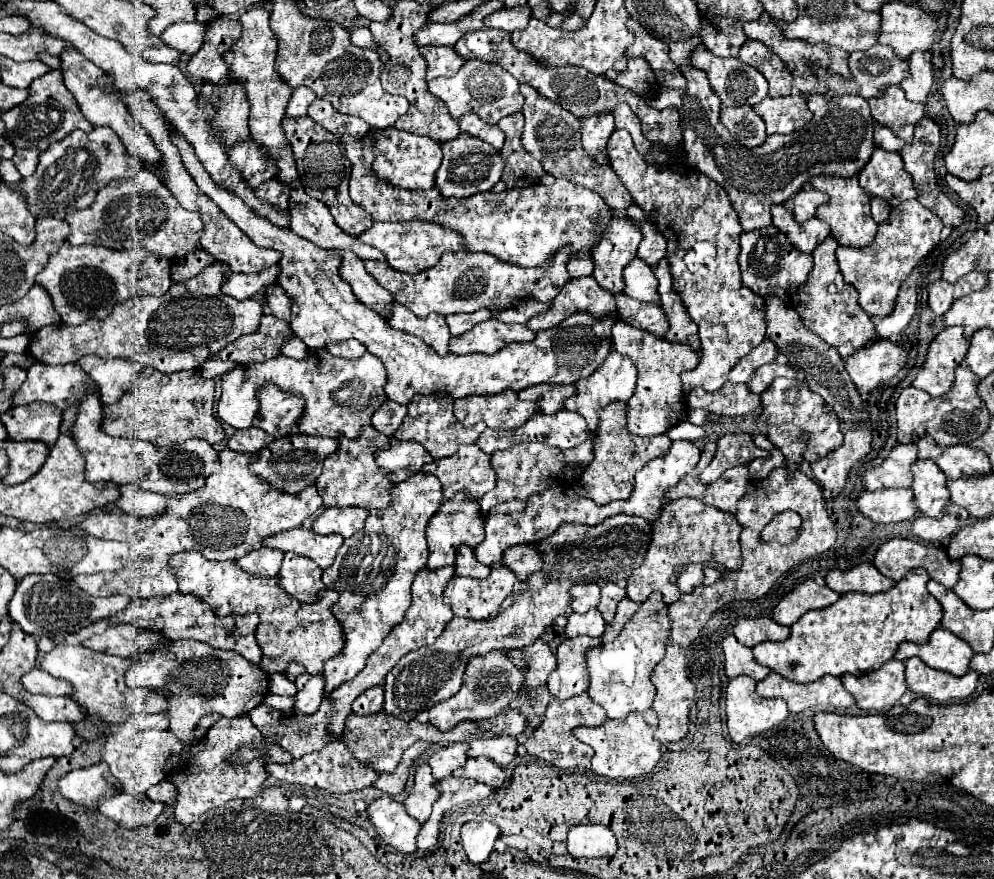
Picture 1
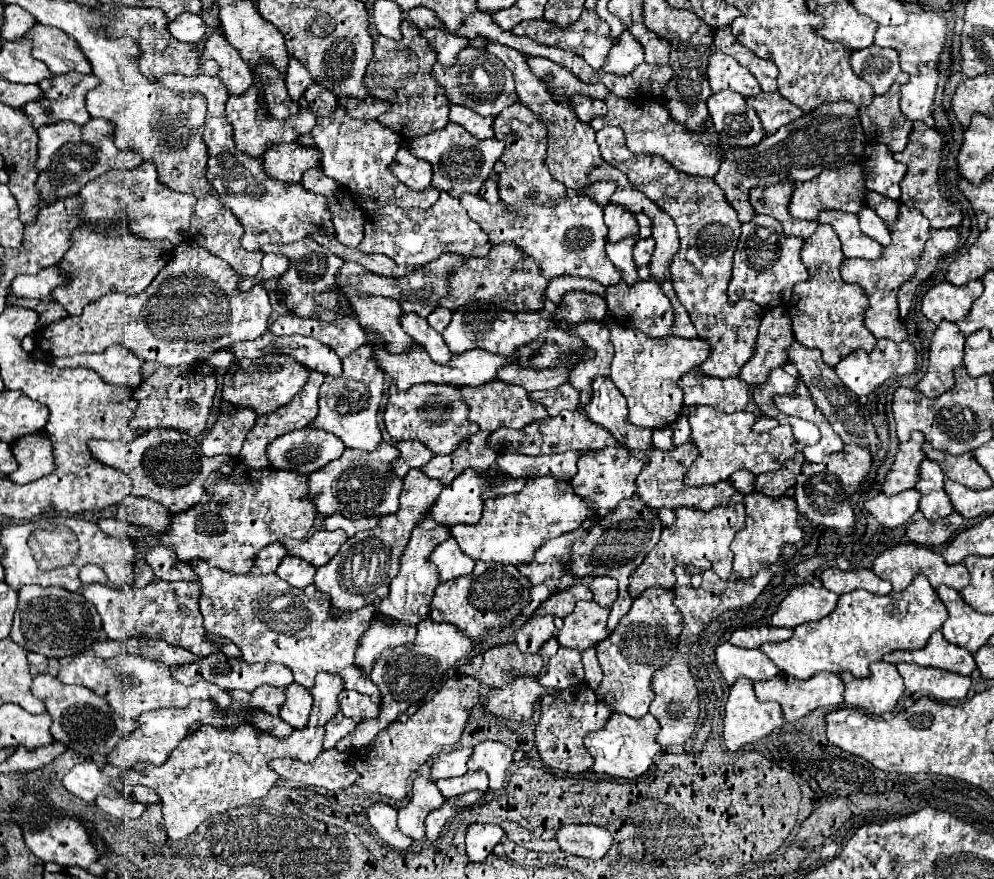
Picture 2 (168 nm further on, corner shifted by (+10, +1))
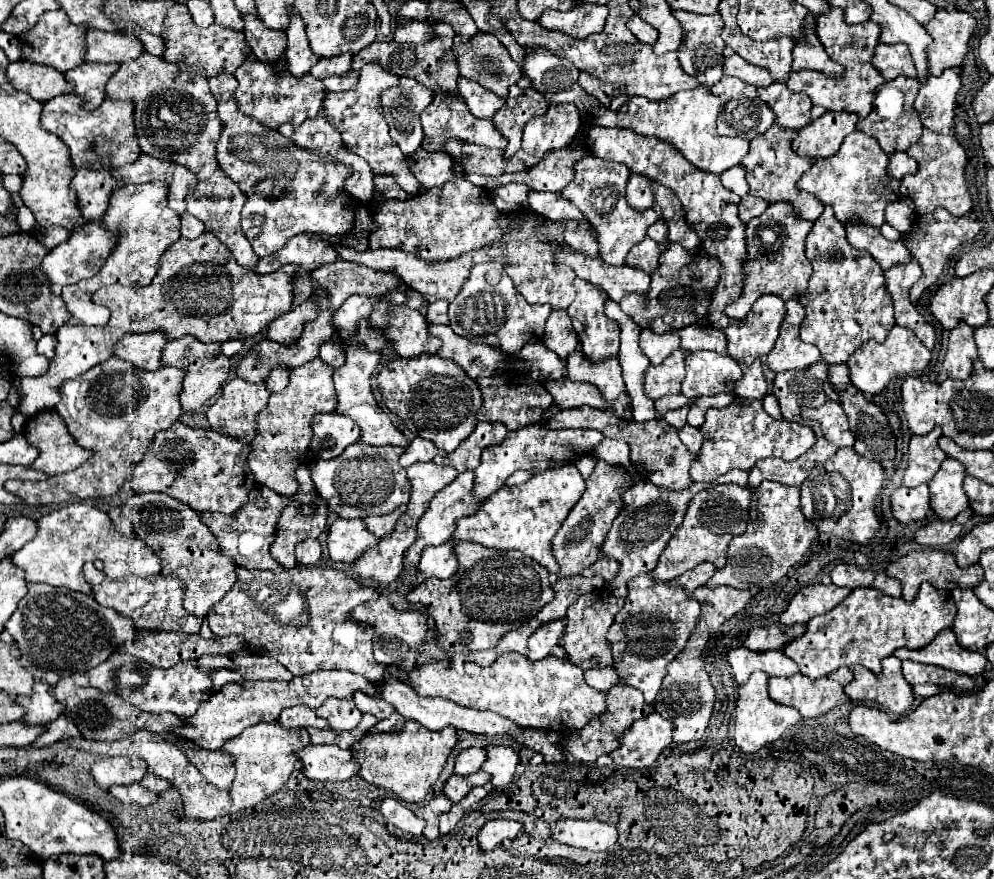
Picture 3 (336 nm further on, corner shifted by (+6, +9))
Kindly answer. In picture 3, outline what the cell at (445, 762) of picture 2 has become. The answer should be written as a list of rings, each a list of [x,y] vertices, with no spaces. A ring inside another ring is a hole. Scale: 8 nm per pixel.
[[[464,748],[464,750],[460,750],[460,754],[456,756],[454,774],[468,776],[468,774],[472,774],[472,772],[478,772],[484,760],[486,760],[486,750],[482,750],[482,748]]]

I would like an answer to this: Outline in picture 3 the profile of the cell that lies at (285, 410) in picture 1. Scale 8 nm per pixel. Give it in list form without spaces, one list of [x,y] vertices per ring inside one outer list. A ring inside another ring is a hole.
[[[324,310],[322,314],[318,314],[318,318],[316,318],[314,322],[308,322],[308,324],[304,326],[302,336],[300,336],[294,344],[290,344],[290,346],[278,344],[278,342],[274,342],[274,340],[268,340],[268,338],[266,338],[266,330],[262,330],[262,332],[258,334],[258,336],[262,336],[262,338],[260,338],[260,340],[242,356],[242,360],[238,362],[238,366],[236,366],[236,376],[238,376],[238,378],[246,378],[246,382],[266,384],[266,378],[268,378],[268,374],[270,374],[272,368],[286,366],[288,370],[294,370],[294,368],[302,366],[304,362],[312,362],[314,358],[318,358],[318,348],[320,348],[320,344],[322,344],[326,338],[332,338],[332,336],[334,336],[332,314],[334,314],[334,312],[330,312],[330,310]]]

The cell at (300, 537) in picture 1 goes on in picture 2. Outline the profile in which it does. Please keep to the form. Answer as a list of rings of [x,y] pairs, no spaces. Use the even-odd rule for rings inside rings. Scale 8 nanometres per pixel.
[[[320,530],[314,532],[312,538],[306,540],[292,540],[292,538],[282,538],[282,544],[290,550],[290,554],[310,562],[314,568],[320,568],[330,562],[330,558],[338,552],[338,548],[346,542],[346,532],[336,530]]]

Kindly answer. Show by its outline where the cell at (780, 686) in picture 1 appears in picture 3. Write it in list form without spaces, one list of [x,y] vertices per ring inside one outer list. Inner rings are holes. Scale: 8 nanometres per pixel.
[[[838,668],[834,672],[830,672],[830,676],[822,676],[822,678],[806,678],[802,672],[790,676],[790,678],[768,678],[768,690],[770,690],[770,698],[796,708],[802,718],[814,718],[820,714],[826,714],[828,710],[832,710],[834,706],[840,706],[844,702],[848,702],[848,696],[844,694],[844,686],[852,680],[852,670],[850,668]]]

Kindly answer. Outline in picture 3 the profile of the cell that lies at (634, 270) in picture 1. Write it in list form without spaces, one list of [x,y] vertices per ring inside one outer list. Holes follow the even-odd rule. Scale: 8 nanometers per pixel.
[[[584,156],[580,162],[576,162],[574,170],[576,170],[576,178],[562,190],[564,198],[572,200],[580,208],[580,212],[586,216],[586,220],[594,226],[598,234],[602,260],[606,260],[608,264],[618,264],[618,266],[624,264],[630,248],[646,236],[648,226],[654,224],[660,218],[660,214],[652,208],[640,214],[626,204],[624,188],[628,184],[628,166],[606,162],[596,156]]]

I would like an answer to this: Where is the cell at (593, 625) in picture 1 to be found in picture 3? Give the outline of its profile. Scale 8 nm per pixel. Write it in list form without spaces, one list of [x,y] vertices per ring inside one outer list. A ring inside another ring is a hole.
[[[602,588],[590,594],[580,596],[566,614],[566,630],[562,636],[562,648],[566,650],[566,656],[570,662],[580,666],[582,670],[592,670],[592,668],[602,668],[602,666],[612,666],[612,656],[610,656],[610,646],[606,642],[606,630],[612,626],[614,616],[622,610],[624,598],[616,598],[610,590]]]

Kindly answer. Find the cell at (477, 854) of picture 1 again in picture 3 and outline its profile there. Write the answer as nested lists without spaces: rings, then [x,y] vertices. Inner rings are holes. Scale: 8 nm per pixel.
[[[494,818],[488,820],[480,832],[478,832],[478,844],[482,850],[492,850],[496,844],[502,840],[512,840],[518,832],[522,830],[522,824],[516,820],[506,820],[506,818]]]

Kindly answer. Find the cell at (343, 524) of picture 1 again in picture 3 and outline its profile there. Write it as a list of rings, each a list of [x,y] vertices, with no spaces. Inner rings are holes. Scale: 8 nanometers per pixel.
[[[402,506],[402,508],[394,510],[394,512],[390,512],[390,514],[364,518],[366,528],[368,528],[370,532],[374,532],[378,538],[382,538],[382,536],[386,536],[386,534],[390,534],[390,532],[394,530],[394,524],[396,524],[396,520],[402,516],[402,512],[404,512],[404,510],[406,510],[406,506]]]

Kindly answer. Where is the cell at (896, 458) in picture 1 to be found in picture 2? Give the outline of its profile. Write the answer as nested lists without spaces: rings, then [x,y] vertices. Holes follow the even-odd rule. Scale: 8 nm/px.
[[[912,432],[910,440],[906,444],[900,444],[900,450],[896,454],[894,466],[882,486],[884,494],[900,494],[904,490],[910,490],[918,484],[920,480],[920,464],[926,458],[922,452],[922,444],[926,438],[921,432]]]

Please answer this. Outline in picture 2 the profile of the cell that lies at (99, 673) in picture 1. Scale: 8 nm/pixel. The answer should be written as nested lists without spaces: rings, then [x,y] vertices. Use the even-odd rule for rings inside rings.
[[[80,654],[70,660],[60,660],[60,672],[58,680],[66,684],[78,684],[94,690],[98,696],[104,696],[110,706],[124,718],[136,720],[142,712],[150,710],[162,710],[162,708],[184,708],[192,700],[202,698],[202,700],[214,700],[220,706],[226,706],[230,700],[230,694],[214,686],[212,682],[198,682],[194,686],[184,686],[178,680],[172,678],[170,666],[154,660],[146,660],[142,656],[118,656],[118,658],[98,658],[98,656],[86,656]]]

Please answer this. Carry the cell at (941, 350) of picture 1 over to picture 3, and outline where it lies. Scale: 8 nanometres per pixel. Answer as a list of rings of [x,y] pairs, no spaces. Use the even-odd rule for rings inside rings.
[[[960,322],[956,328],[950,330],[948,350],[936,382],[948,380],[948,378],[966,380],[972,372],[972,362],[976,358],[978,358],[978,352],[974,344],[974,328],[966,326],[966,322]]]

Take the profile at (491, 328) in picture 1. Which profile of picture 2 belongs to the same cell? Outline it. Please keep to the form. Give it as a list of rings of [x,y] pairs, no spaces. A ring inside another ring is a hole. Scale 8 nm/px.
[[[550,300],[546,302],[542,312],[534,312],[534,314],[526,314],[526,312],[512,314],[490,302],[468,302],[454,310],[452,320],[446,326],[446,330],[442,332],[442,336],[454,354],[482,348],[482,350],[500,354],[504,358],[510,358],[516,354],[516,350],[520,346],[534,342],[540,336],[540,332],[544,332],[550,326],[550,318],[554,316],[554,310],[556,310],[556,306]]]

